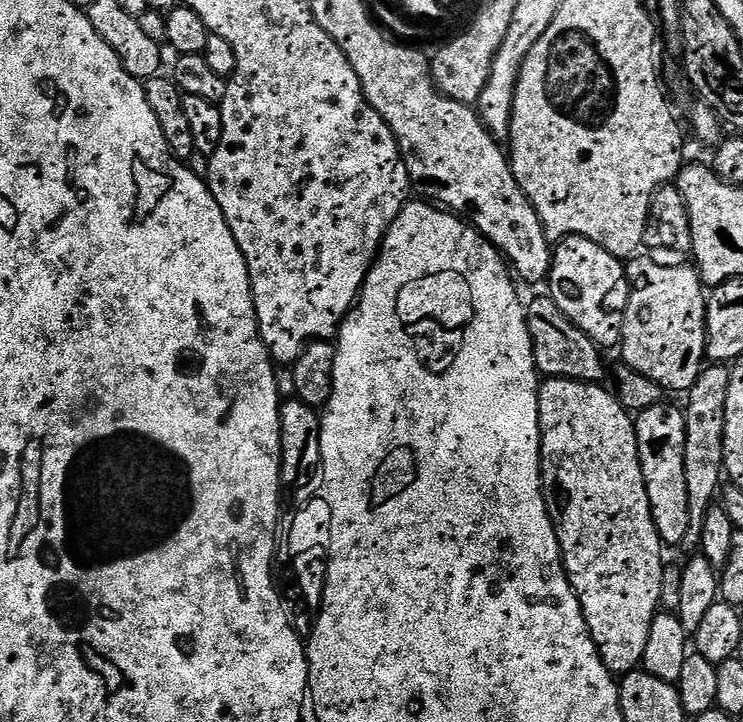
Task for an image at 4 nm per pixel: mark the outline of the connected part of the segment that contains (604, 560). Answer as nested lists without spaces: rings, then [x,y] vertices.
[[[548,378],[539,385],[539,412],[540,412],[540,482],[544,494],[544,505],[552,518],[552,525],[556,528],[556,540],[560,544],[560,558],[564,566],[564,575],[567,576],[572,591],[580,600],[580,613],[584,616],[588,634],[600,654],[600,661],[613,674],[627,674],[641,667],[646,648],[646,638],[650,634],[652,620],[658,615],[656,608],[656,588],[652,585],[652,575],[656,572],[656,555],[662,549],[662,541],[656,532],[652,521],[652,512],[648,508],[648,495],[644,486],[644,479],[640,470],[640,459],[636,446],[636,429],[633,417],[625,410],[615,395],[608,392],[599,383],[586,384],[583,380],[558,380]]]

